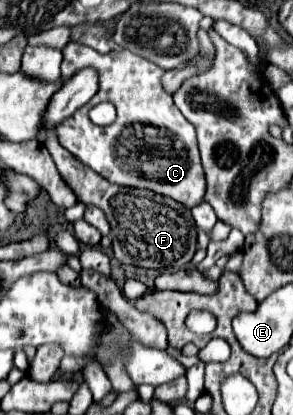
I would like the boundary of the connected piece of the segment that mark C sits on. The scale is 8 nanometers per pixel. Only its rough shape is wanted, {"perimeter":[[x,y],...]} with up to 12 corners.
{"perimeter":[[64,47],[62,75],[102,71],[60,145],[112,183],[188,209],[206,181],[164,69],[126,49]]}

